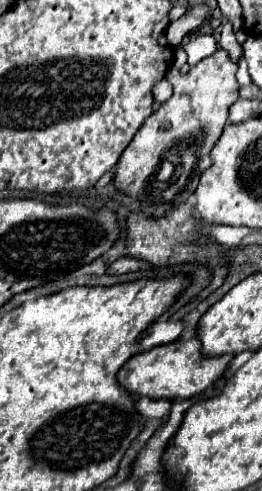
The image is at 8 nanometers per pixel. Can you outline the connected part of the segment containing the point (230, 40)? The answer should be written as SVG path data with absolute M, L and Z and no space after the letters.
M226 22L222 24L222 34L220 34L220 42L218 42L236 62L240 60L240 56L243 54L242 46L236 42L236 36L234 36L234 30L232 30L232 24Z

